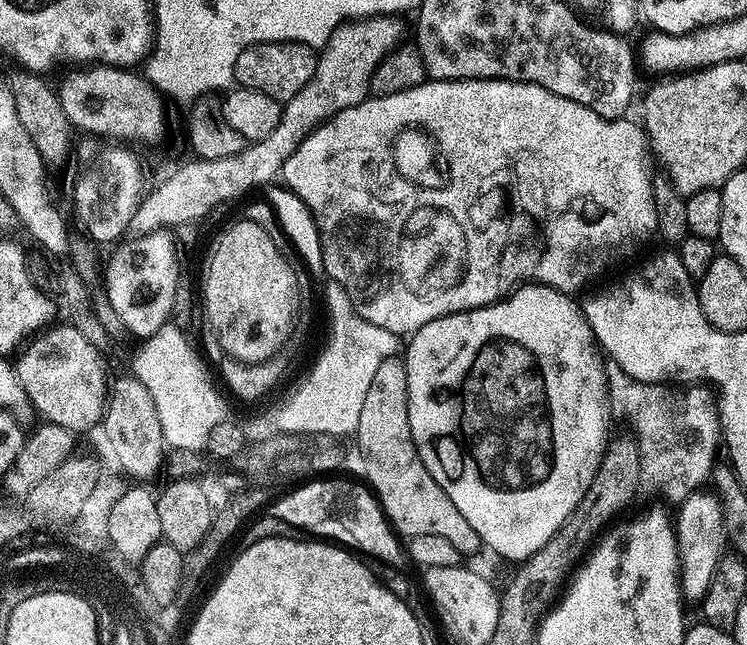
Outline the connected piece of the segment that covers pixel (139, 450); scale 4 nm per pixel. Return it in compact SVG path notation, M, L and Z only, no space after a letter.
M125 374L121 380L113 379L111 381L110 391L106 397L106 407L102 421L103 428L113 458L120 463L120 468L126 475L133 476L136 479L133 481L148 482L148 479L156 471L159 470L160 472L165 467L166 445L162 434L162 422L158 422L158 410L150 398L150 390L146 390L146 386L142 386L142 382L138 382L135 376Z

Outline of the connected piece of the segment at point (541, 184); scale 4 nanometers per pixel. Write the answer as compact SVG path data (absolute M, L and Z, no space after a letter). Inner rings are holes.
M429 80L418 85L418 90L407 88L398 94L389 96L372 96L363 100L361 104L350 106L342 110L336 116L320 124L306 137L300 145L290 154L290 158L284 163L282 180L286 187L297 195L312 212L316 220L317 230L320 232L321 252L324 255L324 273L331 283L342 286L354 306L354 310L366 322L374 322L374 326L382 326L382 330L390 330L401 338L411 337L426 322L434 322L434 318L449 316L455 312L468 312L471 308L485 308L487 304L494 304L503 300L521 282L535 282L545 284L559 292L576 294L579 288L587 286L591 280L599 278L603 272L611 270L615 264L623 262L627 256L632 256L648 239L656 236L656 211L654 210L654 194L652 182L654 179L654 160L650 155L648 138L639 123L636 124L629 118L607 120L598 114L587 104L579 104L570 98L562 98L550 90L546 90L537 84L523 84L520 80ZM408 120L422 120L430 124L430 128L438 134L438 138L444 142L444 148L448 152L456 152L450 156L462 154L462 138L474 138L474 126L496 126L496 128L508 128L512 136L518 136L518 144L538 148L540 152L540 170L536 172L542 178L524 178L524 200L522 204L522 216L456 216L456 204L442 204L442 182L448 180L448 184L454 184L452 180L452 166L450 162L442 162L438 158L432 158L428 148L428 164L410 168L410 172L404 172L402 160L400 160L400 140L402 140L402 124Z

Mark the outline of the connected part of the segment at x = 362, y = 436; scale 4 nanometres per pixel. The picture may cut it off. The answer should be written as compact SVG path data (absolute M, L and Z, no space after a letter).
M399 355L386 358L386 362L378 366L374 382L370 382L370 390L366 390L366 398L362 402L355 440L360 460L364 463L364 472L368 475L367 487L372 489L389 524L401 537L439 534L464 558L481 551L478 530L474 530L474 526L462 518L458 506L450 502L446 490L434 482L414 446L414 438L410 434L406 366Z

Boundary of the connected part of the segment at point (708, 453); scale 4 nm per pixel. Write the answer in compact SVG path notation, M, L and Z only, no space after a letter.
M608 362L604 365L608 379L608 403L613 417L621 416L629 424L631 435L640 452L640 479L643 487L661 492L668 500L679 502L691 492L703 489L709 483L712 469L717 467L716 451L722 448L718 400L708 386L673 386L671 383L647 384L630 378L622 366Z

